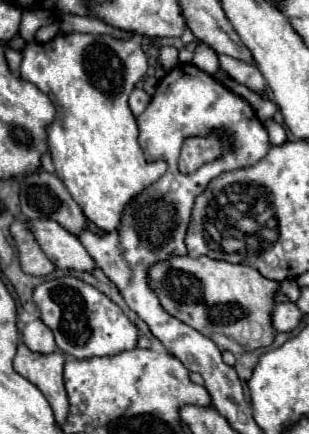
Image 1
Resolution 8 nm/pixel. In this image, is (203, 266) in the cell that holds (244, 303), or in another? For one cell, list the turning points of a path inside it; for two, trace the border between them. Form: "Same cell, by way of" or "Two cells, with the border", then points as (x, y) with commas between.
Same cell, by way of (228, 278)

